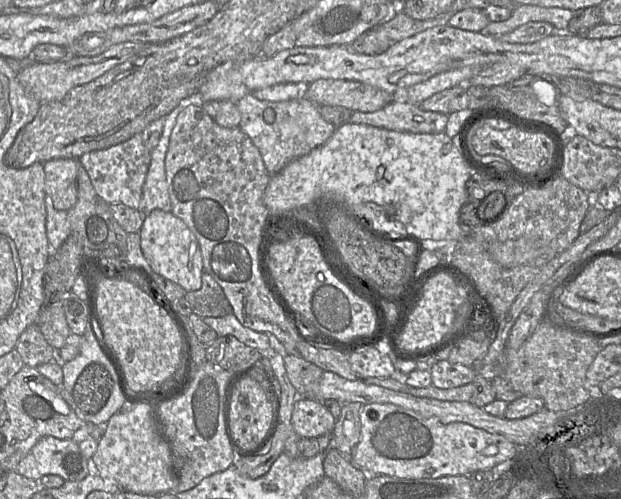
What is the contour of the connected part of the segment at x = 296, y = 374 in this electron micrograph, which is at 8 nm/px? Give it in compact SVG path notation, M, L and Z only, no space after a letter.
M287 355L284 364L290 382L300 397L318 398L323 369L302 357Z

